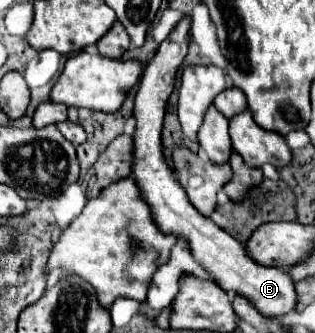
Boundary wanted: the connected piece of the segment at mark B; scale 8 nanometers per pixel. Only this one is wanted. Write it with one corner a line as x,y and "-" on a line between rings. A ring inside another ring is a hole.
181,19
175,25
175,29
169,33
169,37
159,45
155,57
147,63
143,77
137,85
135,105
133,105
133,117
135,117
133,165
131,165
133,179
135,179
137,187
141,189
141,197
147,203
157,229
163,231
165,235
175,235
177,239
187,241
195,261
215,279
215,283
219,287
223,287
225,291
235,291
237,295
243,295
265,317
287,315
287,313
295,311
295,307
297,307
297,291
295,291
293,279
287,273
283,273
281,269
257,267
257,263
251,261
249,255
245,255
245,249
239,241
235,241
229,233
219,229
209,217
203,217
191,205
175,171
165,161
163,147
161,147
163,115
165,115
167,99
169,99
173,85
175,85
177,69
187,55
189,27
191,27
189,19

